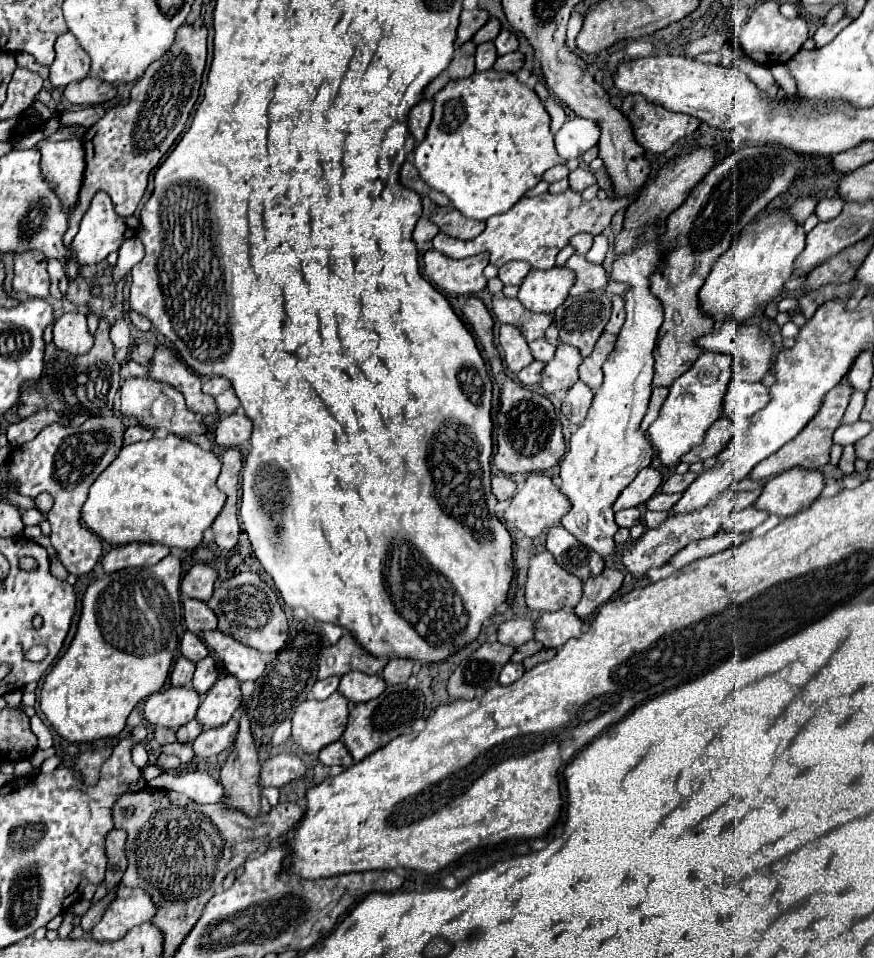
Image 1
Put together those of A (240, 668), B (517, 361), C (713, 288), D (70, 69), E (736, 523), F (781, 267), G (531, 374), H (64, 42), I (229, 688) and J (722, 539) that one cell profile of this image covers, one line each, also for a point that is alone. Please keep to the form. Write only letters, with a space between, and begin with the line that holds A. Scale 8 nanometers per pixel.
A
B
C F
D H
E
G
I
J

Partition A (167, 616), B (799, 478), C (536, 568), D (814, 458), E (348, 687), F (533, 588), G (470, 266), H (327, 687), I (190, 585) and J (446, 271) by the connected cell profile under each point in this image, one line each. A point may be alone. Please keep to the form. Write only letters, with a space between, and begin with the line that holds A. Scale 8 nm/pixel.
A
B
C F
D
E
G J
H
I

